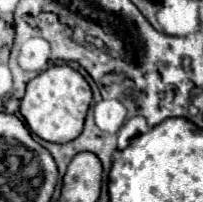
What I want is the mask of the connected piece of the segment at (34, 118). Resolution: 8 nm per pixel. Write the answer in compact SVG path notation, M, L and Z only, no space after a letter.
M56 65L46 69L28 83L26 95L22 97L20 113L26 119L28 127L44 141L68 143L82 133L90 103L92 103L92 89L88 81L72 67Z

